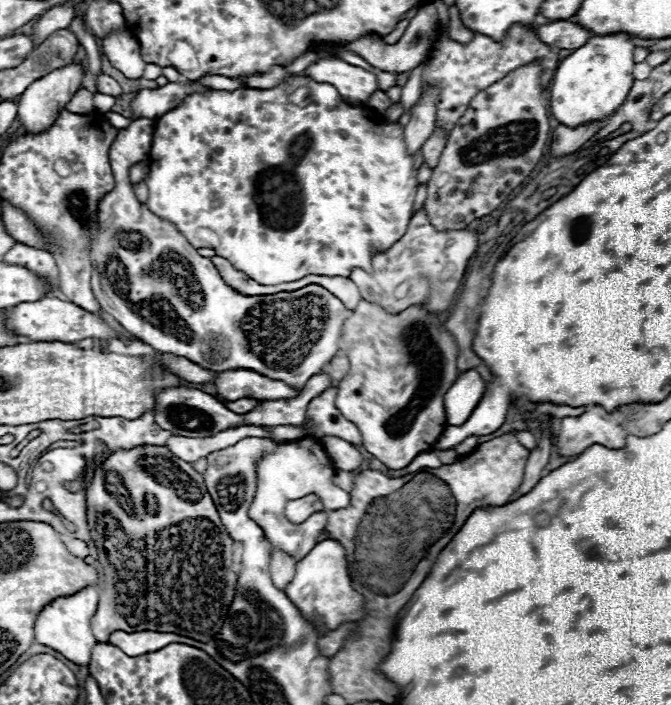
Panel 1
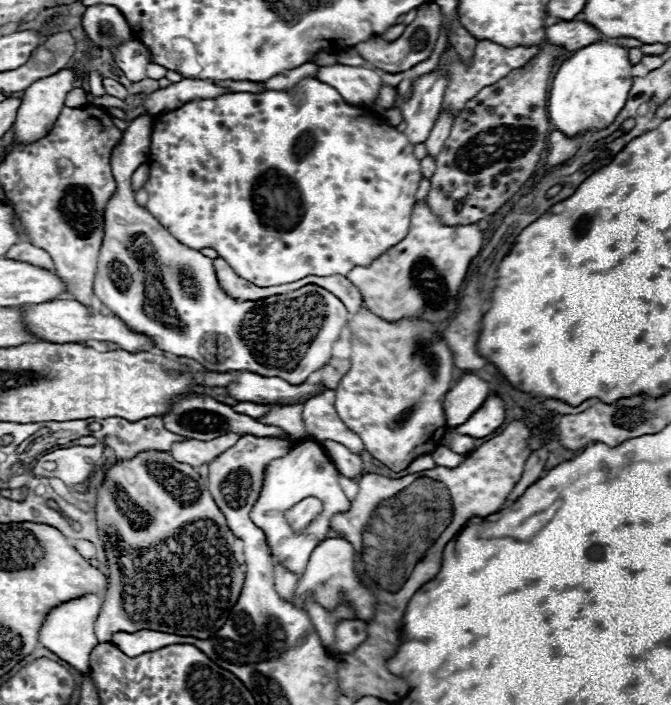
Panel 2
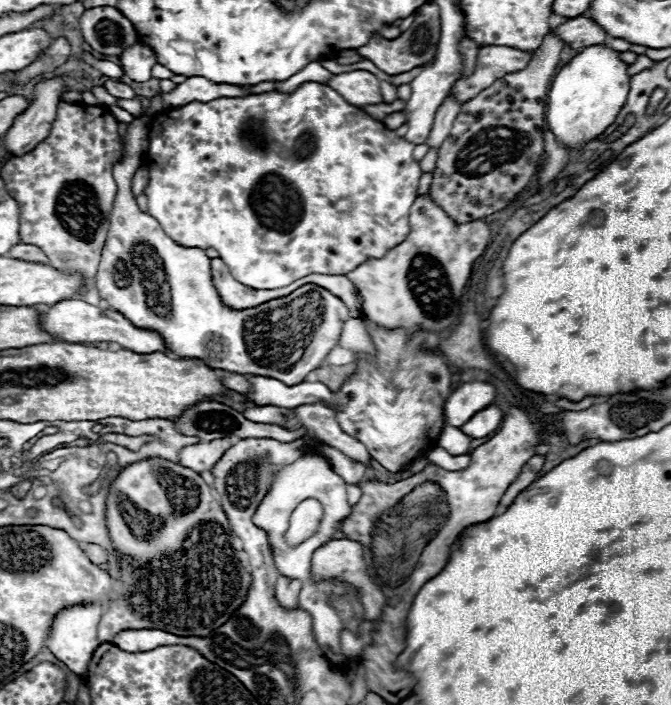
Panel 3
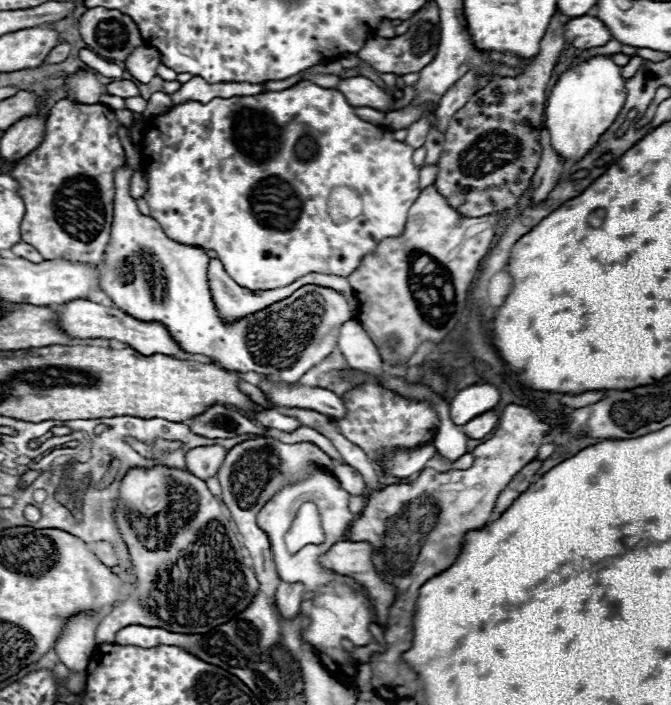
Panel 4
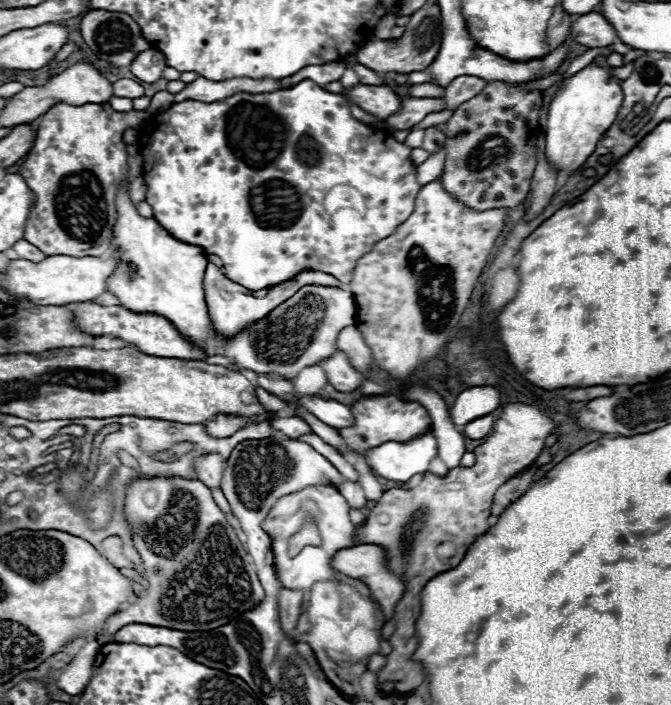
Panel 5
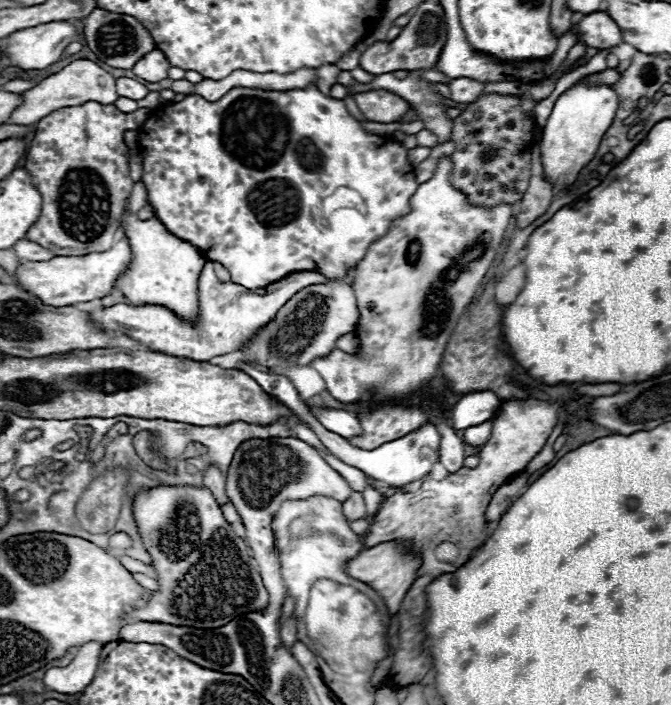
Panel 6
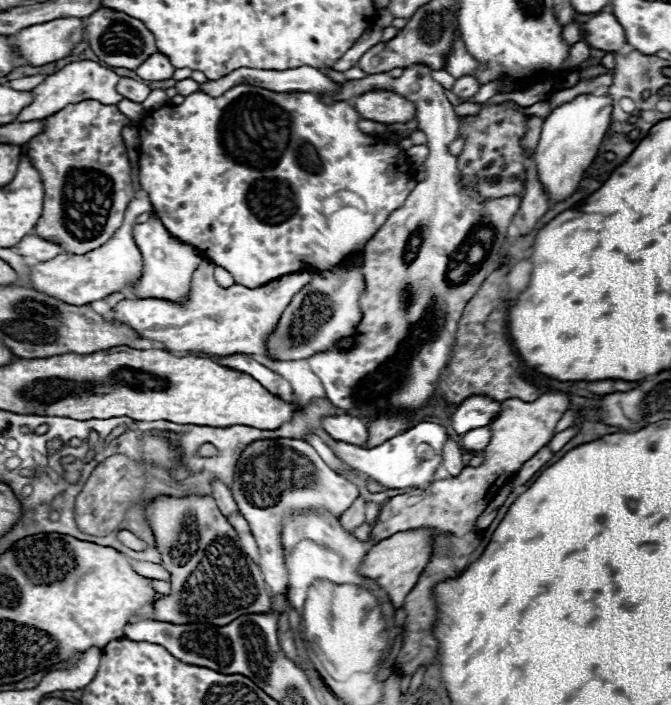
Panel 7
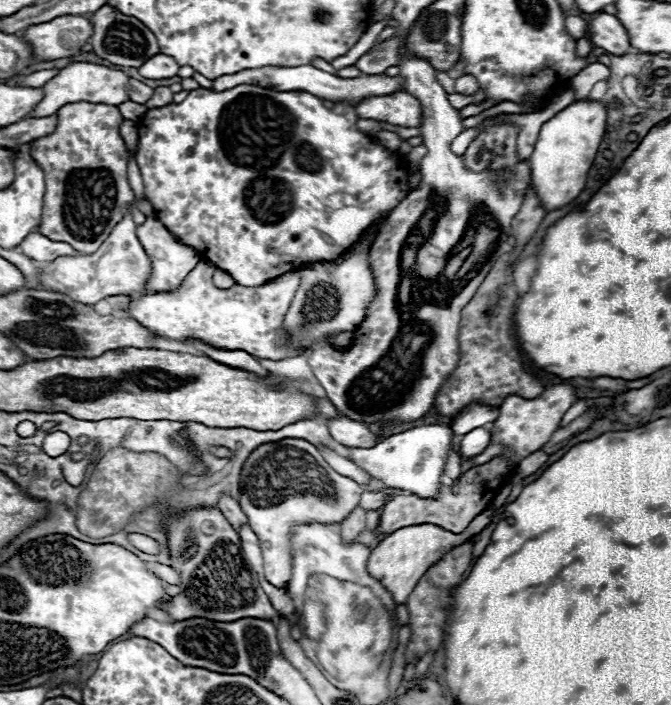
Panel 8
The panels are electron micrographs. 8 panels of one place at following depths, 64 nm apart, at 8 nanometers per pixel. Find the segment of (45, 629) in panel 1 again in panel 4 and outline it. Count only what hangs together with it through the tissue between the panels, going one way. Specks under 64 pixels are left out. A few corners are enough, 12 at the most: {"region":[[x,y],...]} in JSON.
{"region":[[72,616],[56,642],[70,670],[84,670],[98,618]]}

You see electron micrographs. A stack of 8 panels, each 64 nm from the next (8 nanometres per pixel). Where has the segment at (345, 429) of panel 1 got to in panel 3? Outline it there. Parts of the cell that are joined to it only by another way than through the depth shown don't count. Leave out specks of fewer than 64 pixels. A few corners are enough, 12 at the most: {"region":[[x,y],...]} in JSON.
{"region":[[324,404],[294,408],[318,440],[370,466],[364,444],[342,432]]}

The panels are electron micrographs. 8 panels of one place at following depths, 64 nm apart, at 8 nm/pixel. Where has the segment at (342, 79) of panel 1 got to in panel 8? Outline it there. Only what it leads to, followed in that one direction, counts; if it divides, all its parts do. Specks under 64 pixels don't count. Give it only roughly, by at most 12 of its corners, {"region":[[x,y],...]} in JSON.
{"region":[[406,92],[366,98],[360,118],[418,128],[420,102]]}

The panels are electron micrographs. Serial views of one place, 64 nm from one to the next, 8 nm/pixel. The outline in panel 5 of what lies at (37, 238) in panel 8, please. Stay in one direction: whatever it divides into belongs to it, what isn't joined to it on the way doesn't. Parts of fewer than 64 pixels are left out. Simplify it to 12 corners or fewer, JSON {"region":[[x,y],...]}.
{"region":[[18,240],[12,248],[24,260],[40,262],[46,258],[42,250],[26,240]]}

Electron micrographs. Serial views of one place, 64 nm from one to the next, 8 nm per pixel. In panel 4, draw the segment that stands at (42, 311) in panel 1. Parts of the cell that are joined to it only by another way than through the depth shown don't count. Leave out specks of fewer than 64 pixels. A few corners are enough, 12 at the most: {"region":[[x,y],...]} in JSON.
{"region":[[90,300],[58,310],[72,338],[108,338],[152,356],[184,354],[168,328]]}

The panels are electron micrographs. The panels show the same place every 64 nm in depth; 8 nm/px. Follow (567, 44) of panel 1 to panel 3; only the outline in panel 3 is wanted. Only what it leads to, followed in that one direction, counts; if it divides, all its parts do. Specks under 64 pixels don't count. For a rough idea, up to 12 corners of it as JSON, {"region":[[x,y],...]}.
{"region":[[592,18],[554,28],[572,50],[604,44],[608,34]]}

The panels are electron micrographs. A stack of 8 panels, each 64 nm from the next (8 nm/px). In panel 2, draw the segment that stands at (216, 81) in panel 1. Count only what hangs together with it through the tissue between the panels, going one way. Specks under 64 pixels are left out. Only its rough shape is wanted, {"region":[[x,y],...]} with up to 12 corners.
{"region":[[216,82],[234,92],[262,92],[264,84],[258,82]]}

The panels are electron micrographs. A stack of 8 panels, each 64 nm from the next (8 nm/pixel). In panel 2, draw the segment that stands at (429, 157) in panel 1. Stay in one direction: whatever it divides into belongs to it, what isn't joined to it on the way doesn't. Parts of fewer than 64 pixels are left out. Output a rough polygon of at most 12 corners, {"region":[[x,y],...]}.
{"region":[[442,112],[424,142],[430,156],[442,150],[452,122],[452,112]]}

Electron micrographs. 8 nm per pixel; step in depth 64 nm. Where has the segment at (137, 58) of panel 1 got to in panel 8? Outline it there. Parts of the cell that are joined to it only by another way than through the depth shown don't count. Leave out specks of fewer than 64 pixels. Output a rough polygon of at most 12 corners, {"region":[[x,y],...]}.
{"region":[[166,54],[152,56],[138,68],[144,78],[178,76],[178,62]]}

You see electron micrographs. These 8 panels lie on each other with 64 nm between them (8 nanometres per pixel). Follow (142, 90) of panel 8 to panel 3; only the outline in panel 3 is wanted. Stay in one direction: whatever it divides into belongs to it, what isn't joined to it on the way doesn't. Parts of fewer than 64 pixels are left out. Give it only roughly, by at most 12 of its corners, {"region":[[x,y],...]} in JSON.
{"region":[[108,80],[104,84],[116,98],[134,98],[134,92],[128,84],[118,80]]}

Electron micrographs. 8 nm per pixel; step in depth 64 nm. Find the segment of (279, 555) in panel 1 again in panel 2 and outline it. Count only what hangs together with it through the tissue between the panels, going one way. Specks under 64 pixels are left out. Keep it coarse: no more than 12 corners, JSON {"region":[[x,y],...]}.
{"region":[[276,564],[276,592],[286,602],[294,602],[298,576]]}

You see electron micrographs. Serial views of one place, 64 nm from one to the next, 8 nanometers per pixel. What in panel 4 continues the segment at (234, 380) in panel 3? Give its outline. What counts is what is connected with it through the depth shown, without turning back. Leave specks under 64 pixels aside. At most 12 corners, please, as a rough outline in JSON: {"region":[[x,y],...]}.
{"region":[[240,382],[246,392],[258,406],[272,408],[274,404],[266,394],[248,382]]}

